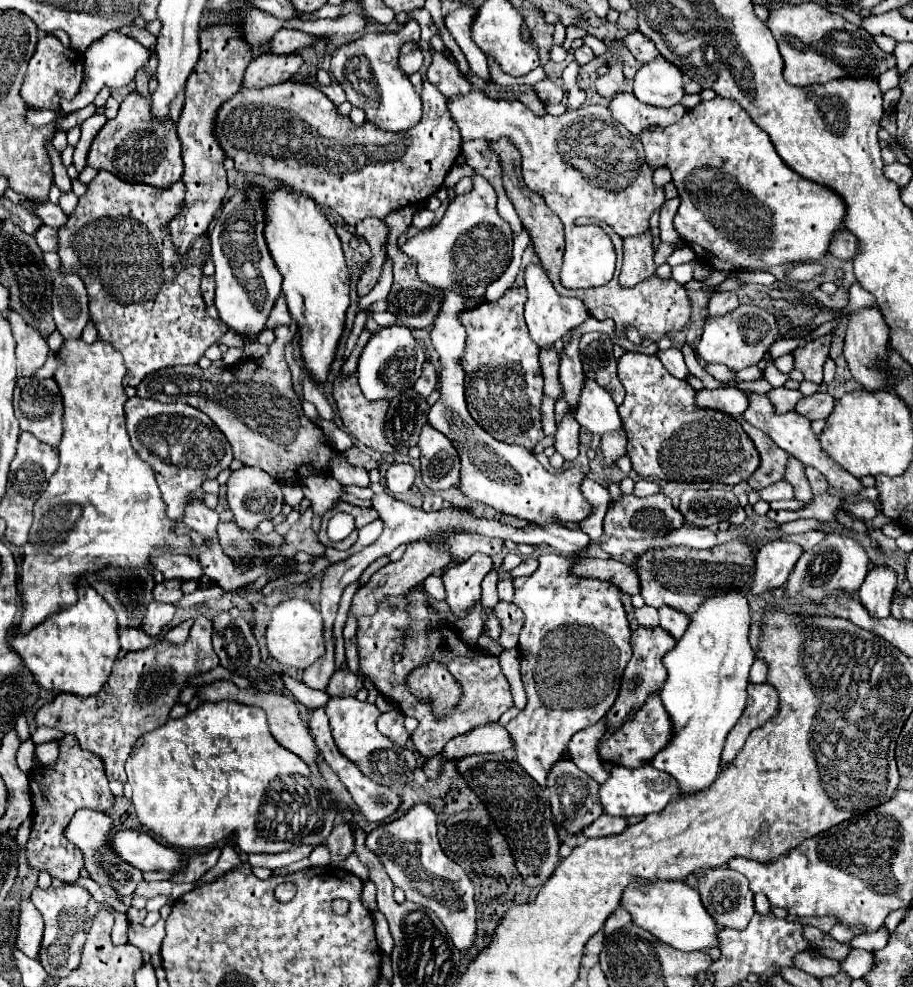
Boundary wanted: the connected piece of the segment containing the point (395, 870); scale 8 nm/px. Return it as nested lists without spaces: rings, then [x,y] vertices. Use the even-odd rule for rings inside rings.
[[[414,805],[402,819],[370,831],[366,847],[378,855],[386,873],[404,891],[406,899],[436,913],[460,951],[472,947],[476,939],[474,887],[464,869],[444,855],[436,837],[436,813],[428,805]]]

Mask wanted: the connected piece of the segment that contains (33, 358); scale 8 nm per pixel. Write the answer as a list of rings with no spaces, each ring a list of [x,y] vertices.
[[[16,311],[8,313],[8,319],[16,337],[16,359],[18,359],[18,377],[32,377],[48,357],[48,343],[42,335],[30,327]]]

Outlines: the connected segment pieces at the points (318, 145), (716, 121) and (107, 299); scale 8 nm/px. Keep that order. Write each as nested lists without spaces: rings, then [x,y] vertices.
[[[286,81],[268,89],[240,89],[220,111],[216,119],[216,137],[228,157],[234,159],[236,169],[244,173],[262,173],[284,181],[300,193],[312,197],[318,205],[334,209],[346,225],[356,225],[366,217],[384,219],[400,207],[432,197],[444,183],[444,177],[460,155],[462,139],[458,125],[454,125],[446,97],[428,81],[422,83],[422,121],[402,133],[382,131],[370,123],[354,125],[350,117],[336,111],[336,105],[316,87],[306,83]]]
[[[724,97],[702,101],[684,117],[662,129],[646,129],[638,139],[646,151],[646,163],[652,169],[668,167],[672,183],[678,189],[680,207],[674,217],[674,227],[680,237],[690,243],[700,263],[710,263],[712,269],[770,269],[774,265],[790,265],[798,261],[818,261],[834,235],[842,229],[846,205],[832,189],[812,183],[794,173],[776,153],[770,137],[756,125],[750,115],[736,103]]]
[[[98,171],[88,183],[88,191],[80,197],[74,213],[68,215],[66,225],[58,229],[60,273],[82,277],[90,299],[90,319],[96,325],[98,339],[110,343],[124,355],[128,369],[124,385],[130,387],[136,387],[148,373],[158,369],[198,363],[204,351],[218,343],[228,331],[228,325],[222,319],[206,315],[206,305],[200,295],[202,265],[210,255],[208,237],[194,241],[188,257],[180,257],[172,245],[168,223],[180,211],[184,191],[182,181],[174,183],[170,189],[156,189],[142,183],[122,181],[110,175],[110,171]]]

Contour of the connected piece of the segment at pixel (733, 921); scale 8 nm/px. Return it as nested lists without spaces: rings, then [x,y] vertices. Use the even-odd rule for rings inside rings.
[[[716,867],[716,869],[706,869],[698,875],[698,891],[702,897],[702,903],[706,911],[714,917],[714,921],[720,927],[730,927],[730,929],[746,929],[754,915],[754,893],[748,887],[748,881],[744,875],[728,869],[728,867]]]

